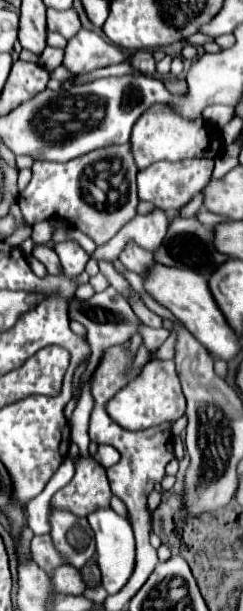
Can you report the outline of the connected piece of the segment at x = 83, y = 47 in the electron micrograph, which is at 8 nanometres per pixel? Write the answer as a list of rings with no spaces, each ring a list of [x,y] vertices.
[[[79,29],[79,33],[67,41],[63,65],[73,75],[79,75],[85,71],[93,71],[97,67],[121,63],[125,57],[127,57],[125,51],[117,49],[115,45],[99,37],[95,31]]]

